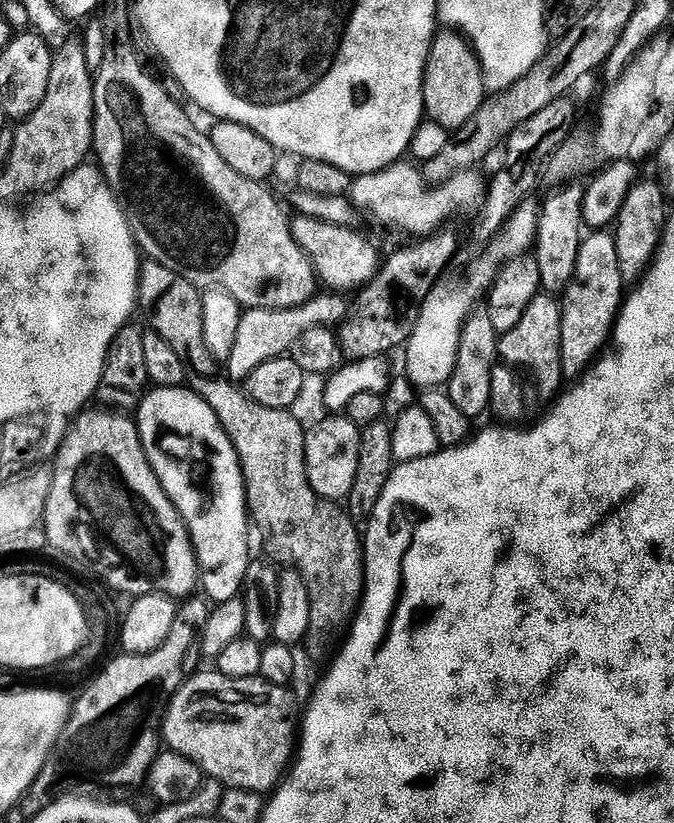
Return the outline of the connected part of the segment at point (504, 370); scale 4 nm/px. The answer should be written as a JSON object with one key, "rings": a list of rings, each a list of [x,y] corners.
{"rings":[[[521,326],[499,337],[500,357],[492,375],[491,411],[508,424],[524,424],[536,420],[548,408],[556,396],[560,380],[565,379],[562,370],[562,330],[552,328],[528,328]]]}

